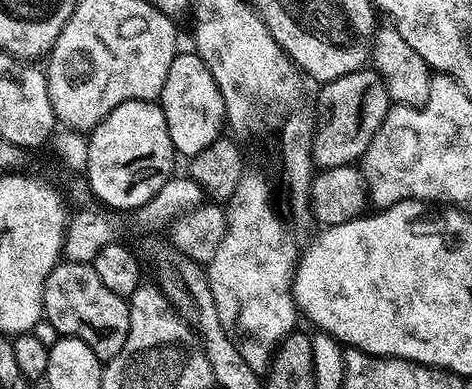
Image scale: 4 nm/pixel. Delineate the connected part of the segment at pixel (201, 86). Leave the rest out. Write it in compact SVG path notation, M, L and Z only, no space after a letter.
M180 50L175 54L157 102L163 108L165 125L169 125L169 137L180 156L190 157L201 153L201 149L213 145L213 141L224 134L227 114L221 89L217 89L213 73L209 73L205 61L201 61L194 50Z

